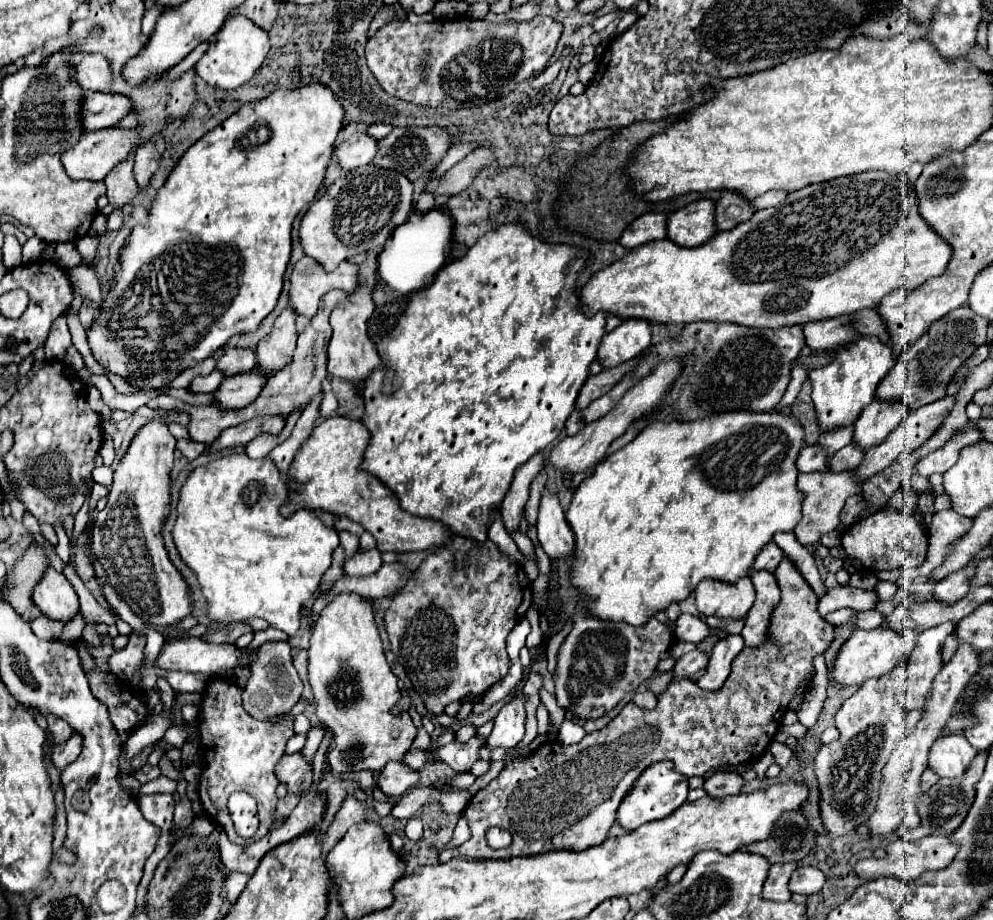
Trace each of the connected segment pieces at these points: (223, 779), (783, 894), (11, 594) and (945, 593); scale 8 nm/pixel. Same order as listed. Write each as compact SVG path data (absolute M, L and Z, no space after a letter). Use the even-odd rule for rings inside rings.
M209 681L203 693L203 705L199 713L199 733L201 733L201 759L203 773L199 783L199 797L203 809L211 819L221 823L229 835L231 843L243 845L245 841L255 841L255 837L263 837L273 825L273 813L277 805L275 789L279 785L273 769L277 761L285 753L285 743L293 735L293 719L285 715L285 719L277 725L269 721L257 721L241 707L241 687L233 681ZM233 791L245 791L255 797L259 809L259 829L251 839L243 839L237 835L233 821L227 811L227 799Z
M795 861L771 865L767 881L763 885L763 897L769 901L789 901L791 893L787 889L787 883L789 883L789 877L795 871L795 867L797 867Z
M33 543L29 549L25 549L23 557L11 571L7 585L1 587L3 597L17 609L17 613L23 615L27 609L33 607L31 593L33 593L33 587L37 585L39 577L47 569L45 565L49 565L47 553L39 545Z
M973 561L963 567L961 571L957 573L951 573L949 577L945 577L943 581L939 581L935 587L933 587L933 599L937 601L945 601L945 605L951 605L951 603L957 603L959 599L963 599L967 593L969 593L969 579L973 577L975 573L975 565Z

